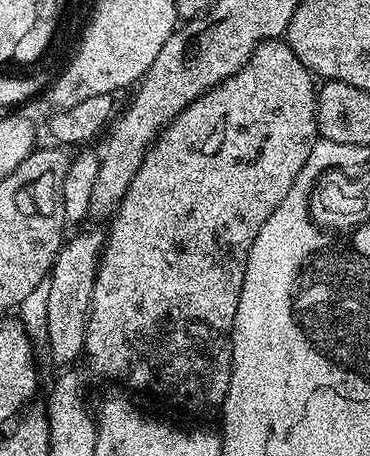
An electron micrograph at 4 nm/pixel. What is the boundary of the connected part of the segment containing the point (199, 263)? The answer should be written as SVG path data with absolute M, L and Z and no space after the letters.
M269 39L267 43L260 44L235 75L189 103L158 134L157 139L146 150L142 164L132 177L124 197L109 220L110 231L105 232L106 245L102 248L102 256L98 259L96 285L92 289L92 305L86 326L84 355L85 358L90 358L91 365L100 374L107 375L110 379L123 379L128 386L135 387L138 391L155 391L158 395L164 394L165 391L174 391L176 398L187 399L194 407L221 408L230 388L234 356L232 338L234 322L252 241L256 233L264 229L264 221L268 221L268 217L272 217L272 213L280 209L280 201L288 197L288 189L292 189L300 169L304 169L304 161L308 161L308 153L312 153L319 138L315 76L298 60L296 53L292 53L290 46L282 39Z

